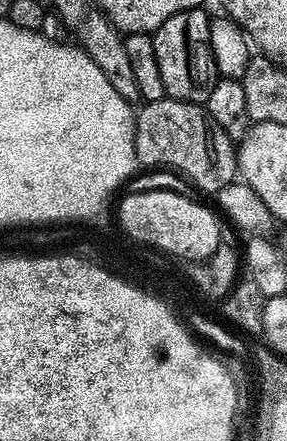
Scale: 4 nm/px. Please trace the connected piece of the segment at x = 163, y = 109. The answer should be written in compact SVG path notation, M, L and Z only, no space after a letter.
M163 97L160 101L145 102L134 119L134 142L139 166L167 165L183 173L198 189L217 195L238 176L235 142L222 128L210 120L205 108L193 101L175 101Z

